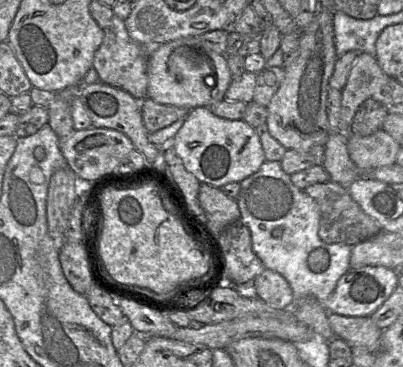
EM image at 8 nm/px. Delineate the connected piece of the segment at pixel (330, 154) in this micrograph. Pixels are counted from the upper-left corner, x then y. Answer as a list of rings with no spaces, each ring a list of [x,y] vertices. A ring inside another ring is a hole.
[[[349,132],[332,133],[325,144],[322,166],[330,175],[330,181],[345,188],[358,177],[359,170],[351,160],[348,149]]]

